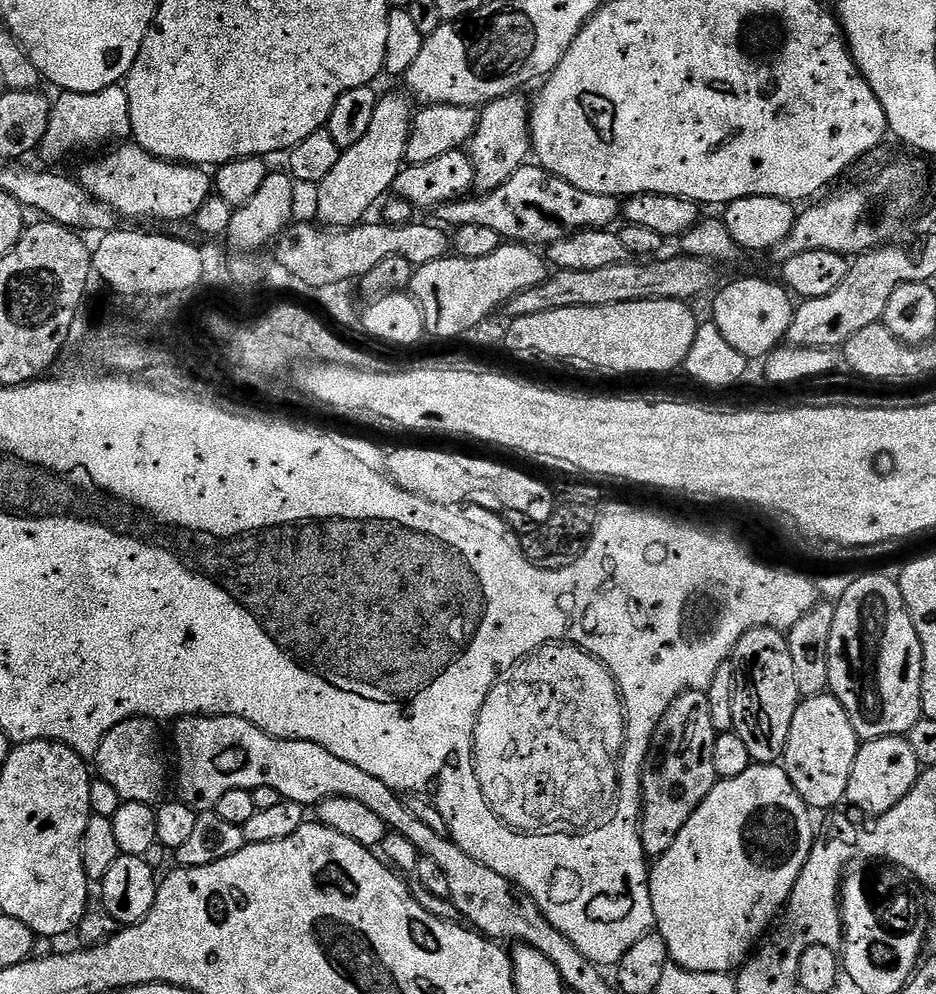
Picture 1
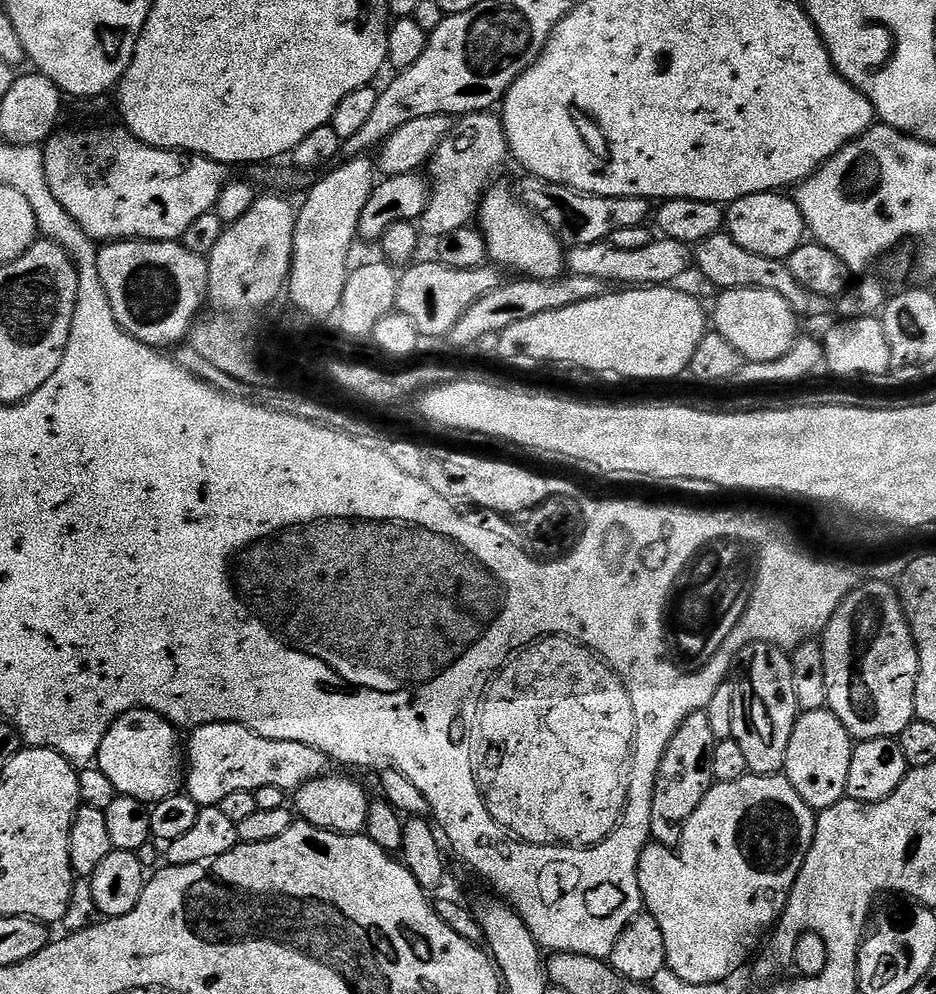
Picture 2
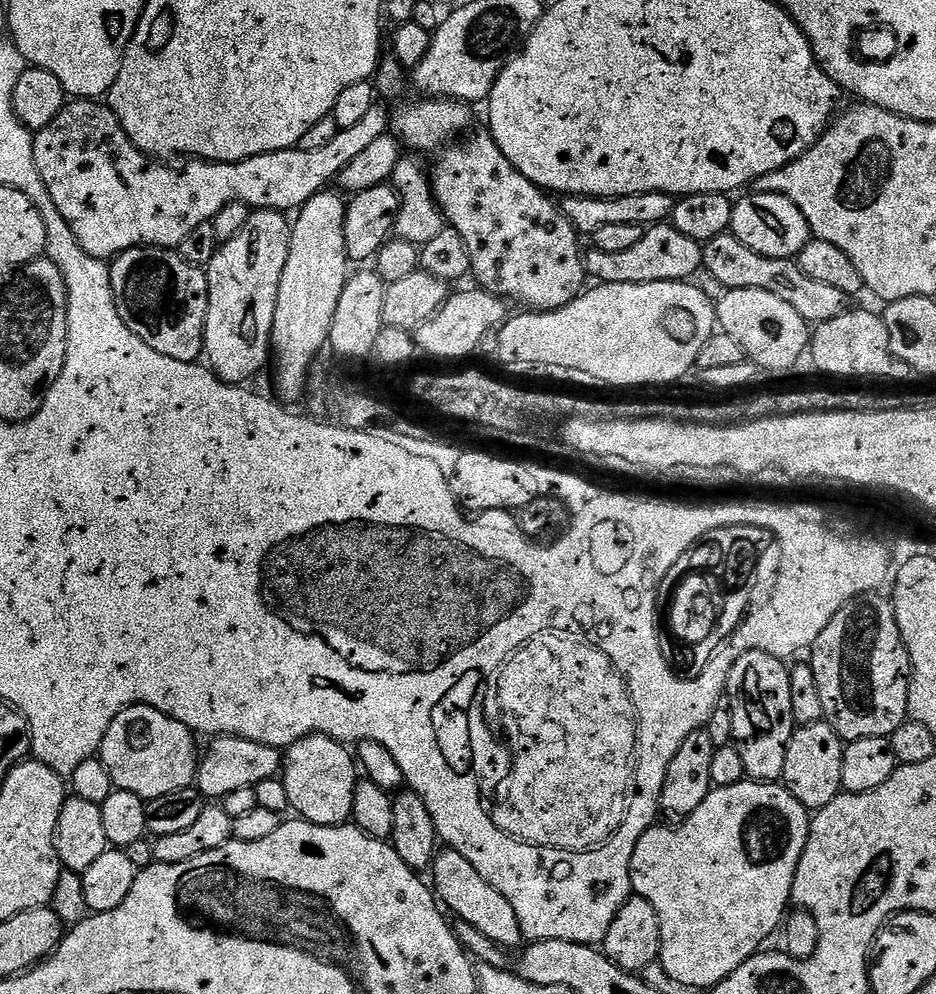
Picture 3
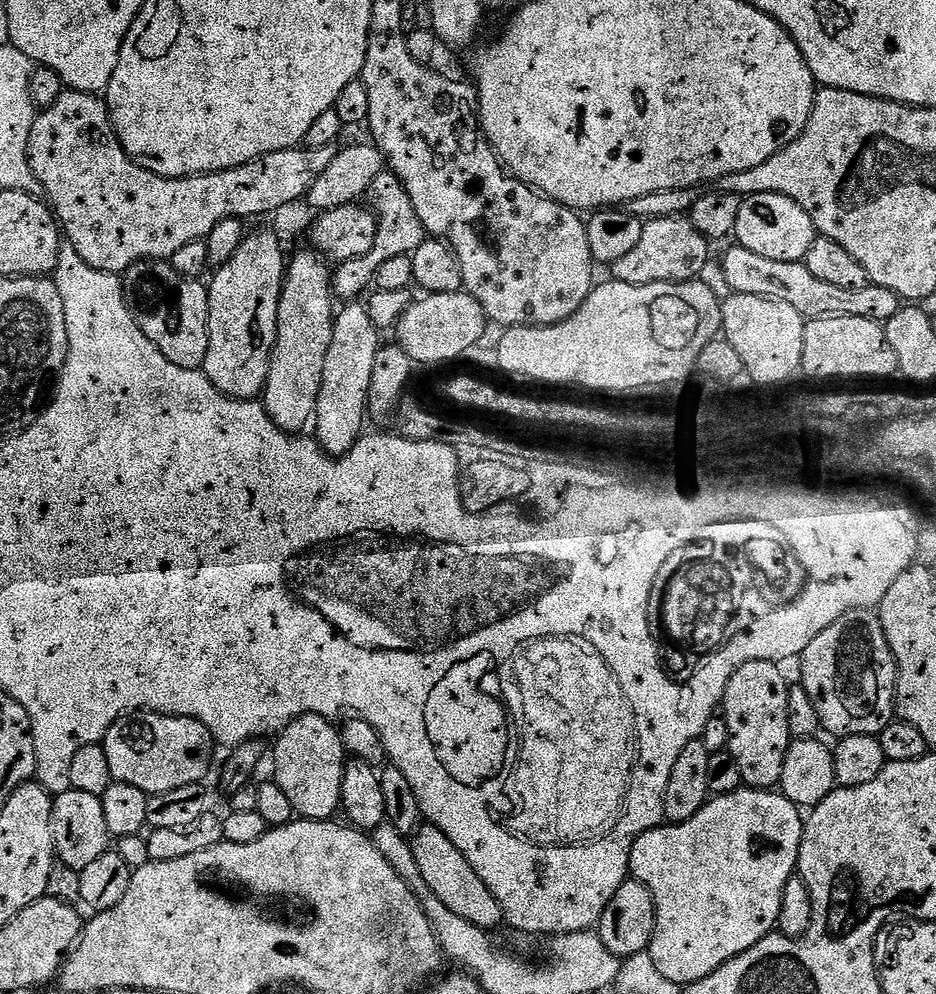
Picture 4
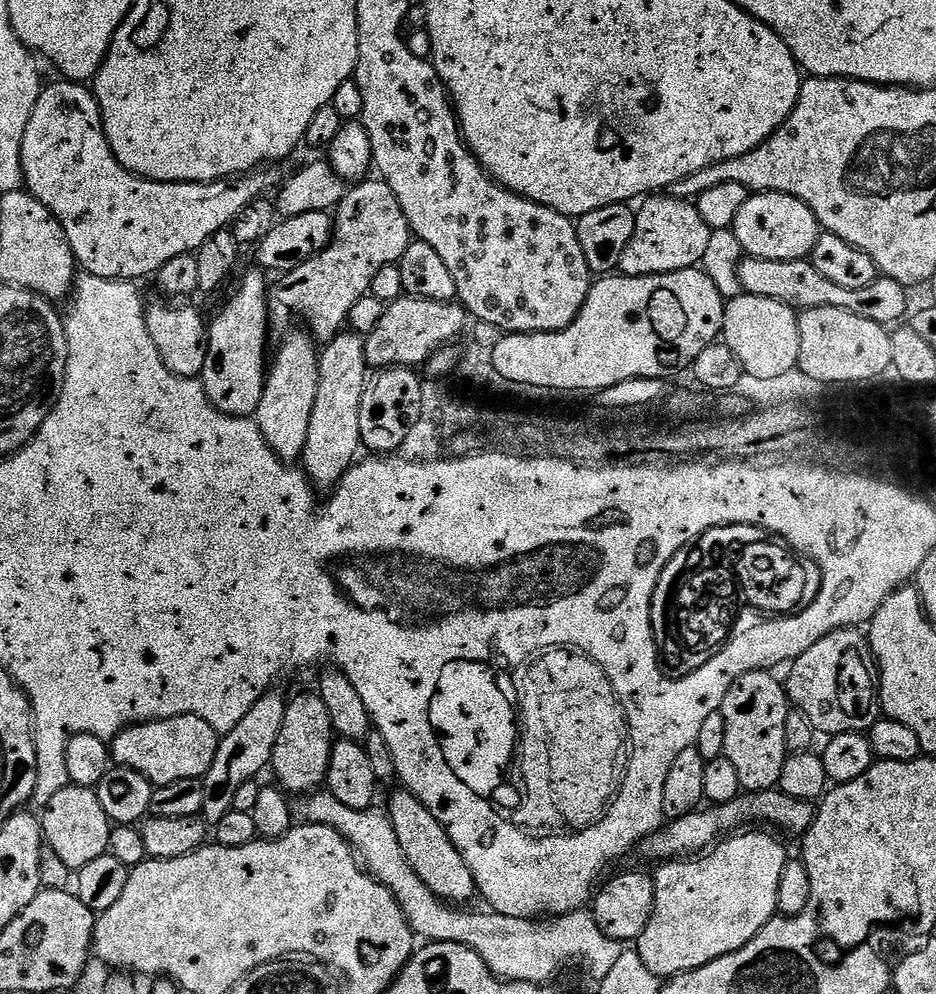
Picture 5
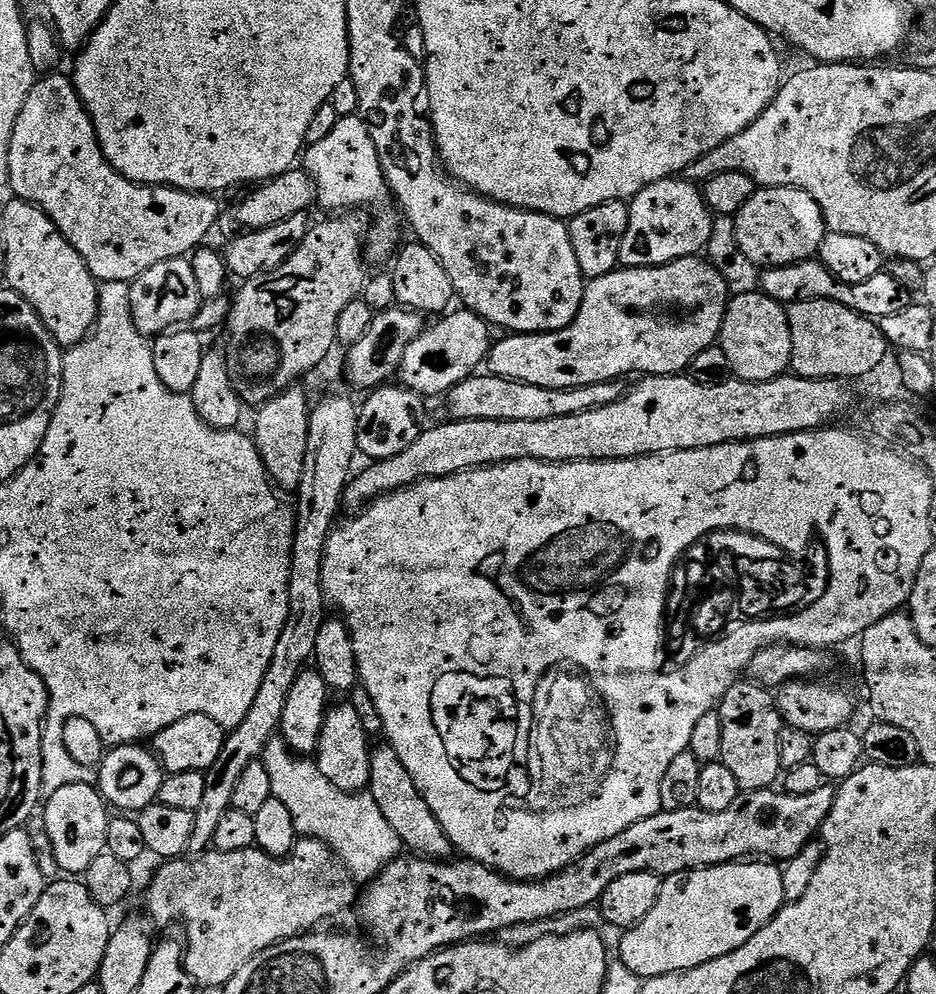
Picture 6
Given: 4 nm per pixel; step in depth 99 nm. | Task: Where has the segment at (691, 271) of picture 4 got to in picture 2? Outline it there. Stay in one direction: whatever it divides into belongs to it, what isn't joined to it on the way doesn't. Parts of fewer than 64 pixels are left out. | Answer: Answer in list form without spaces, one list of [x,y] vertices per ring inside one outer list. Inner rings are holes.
[[[654,238],[642,250],[618,250],[601,242],[590,246],[575,246],[567,253],[566,268],[571,275],[614,280],[618,286],[668,286],[687,270],[694,256],[689,245],[667,238]]]

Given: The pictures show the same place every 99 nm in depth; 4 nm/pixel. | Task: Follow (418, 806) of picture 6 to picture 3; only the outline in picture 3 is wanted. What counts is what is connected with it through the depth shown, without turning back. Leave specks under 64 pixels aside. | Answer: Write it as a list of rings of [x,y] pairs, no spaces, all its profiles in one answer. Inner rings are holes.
[[[445,847],[437,851],[430,867],[431,874],[430,884],[437,901],[456,920],[470,922],[470,926],[482,930],[490,942],[499,944],[505,950],[521,947],[525,937],[518,926],[518,914],[514,914],[514,906],[510,906],[510,902],[506,902],[506,898],[502,898],[502,894],[498,894],[498,890],[494,890],[494,886],[490,886],[486,878],[482,878],[482,874],[478,874],[478,870],[474,870],[474,866],[470,866],[470,862],[458,854],[458,850]]]

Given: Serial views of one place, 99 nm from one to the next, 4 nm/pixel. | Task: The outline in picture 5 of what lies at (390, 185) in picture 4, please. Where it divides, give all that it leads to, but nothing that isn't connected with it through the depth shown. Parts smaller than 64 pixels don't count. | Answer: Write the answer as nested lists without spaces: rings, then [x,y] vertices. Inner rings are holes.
[[[365,178],[353,183],[345,191],[342,202],[334,210],[332,239],[332,243],[317,256],[310,258],[305,264],[298,265],[293,272],[281,275],[277,279],[280,281],[271,285],[268,293],[268,319],[273,329],[284,327],[287,329],[288,319],[292,316],[292,308],[297,308],[298,311],[304,312],[305,318],[308,319],[307,331],[317,341],[333,340],[347,325],[348,315],[354,302],[358,302],[358,298],[371,293],[374,274],[378,274],[382,266],[399,264],[414,237],[411,226],[406,222],[406,214],[402,214],[402,206],[398,206],[398,198],[394,198],[394,190],[390,190],[385,180]]]

